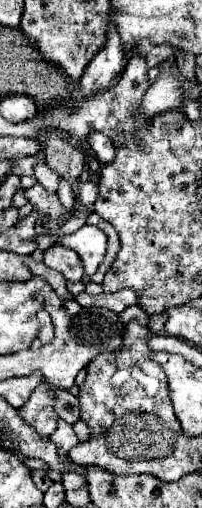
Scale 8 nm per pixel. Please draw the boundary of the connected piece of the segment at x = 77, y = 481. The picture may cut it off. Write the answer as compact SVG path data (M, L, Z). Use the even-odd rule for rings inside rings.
M66 471L62 473L62 485L66 491L76 491L76 489L86 489L88 491L88 483L82 475L78 475L76 471Z

